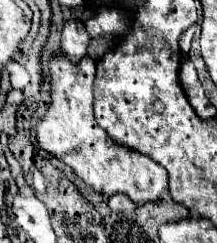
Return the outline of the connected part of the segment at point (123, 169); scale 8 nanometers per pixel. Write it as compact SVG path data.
M56 52L48 58L48 70L50 70L50 84L52 84L52 92L50 92L50 106L46 110L46 114L40 118L40 122L36 124L36 136L38 136L38 144L40 148L44 148L46 152L54 154L56 158L64 160L68 166L72 166L72 170L94 190L100 192L104 196L112 196L116 192L128 194L130 200L134 202L152 202L158 200L162 196L162 192L168 188L168 172L154 160L150 160L148 156L142 156L140 152L134 152L126 146L114 144L108 136L108 132L104 132L98 122L94 120L94 112L92 112L92 82L94 82L94 74L96 74L96 62L86 54L80 62L72 62L68 56L64 56L64 52Z

